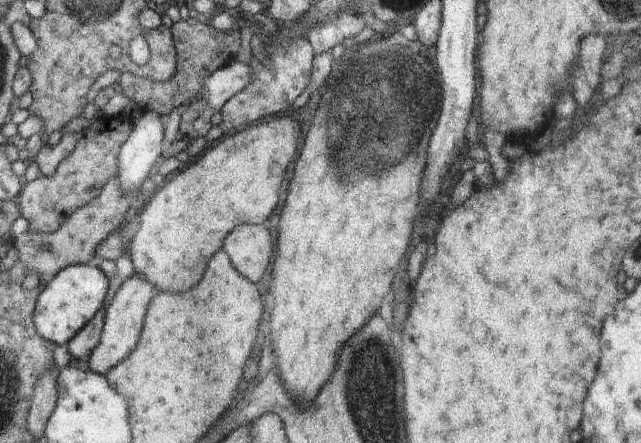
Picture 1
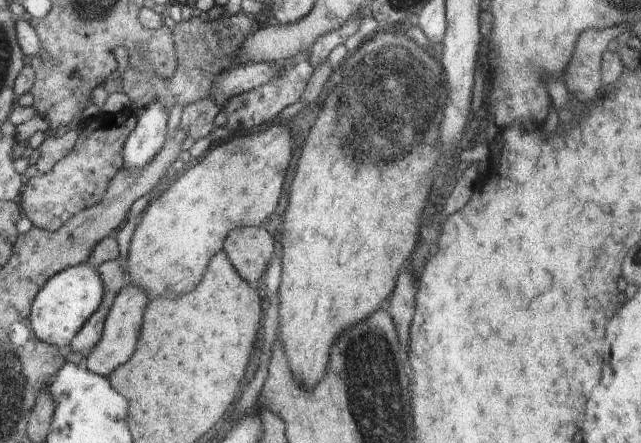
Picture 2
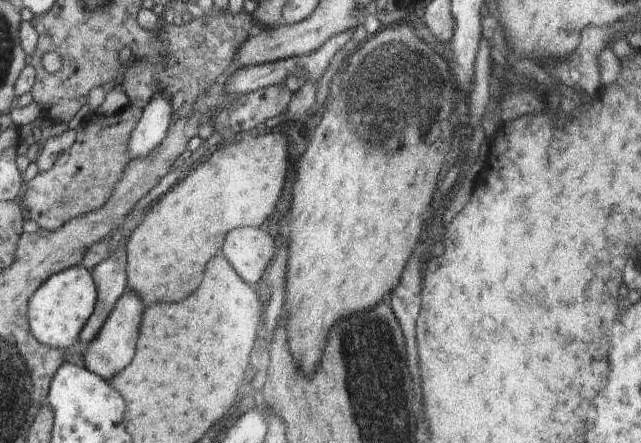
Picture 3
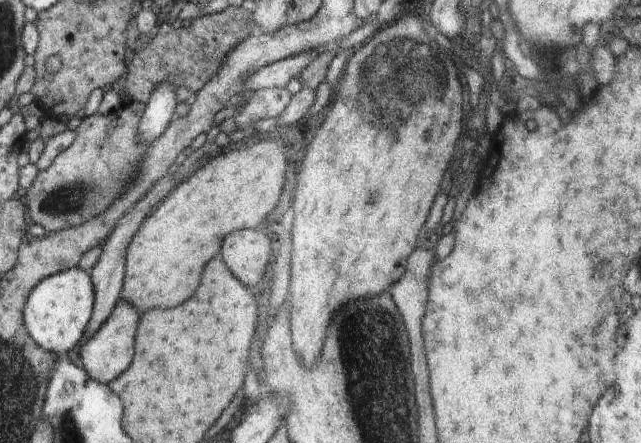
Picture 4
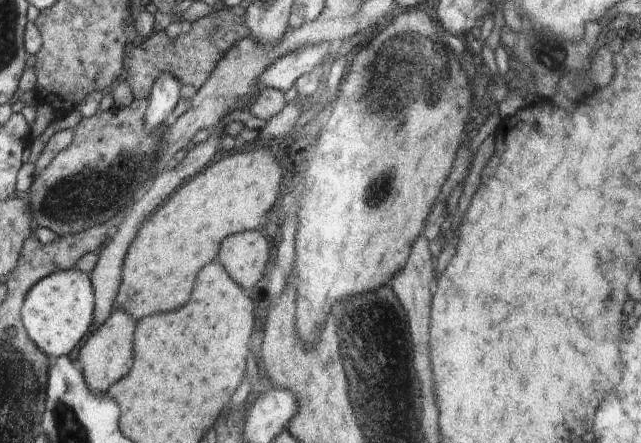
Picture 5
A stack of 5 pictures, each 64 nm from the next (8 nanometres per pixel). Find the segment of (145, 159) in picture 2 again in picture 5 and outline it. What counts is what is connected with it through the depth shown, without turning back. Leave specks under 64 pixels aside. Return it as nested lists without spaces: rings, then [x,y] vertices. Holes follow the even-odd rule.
[[[170,72],[160,74],[149,90],[148,106],[144,113],[144,128],[156,130],[158,126],[167,124],[172,119],[172,110],[180,100],[180,88],[176,76]]]

